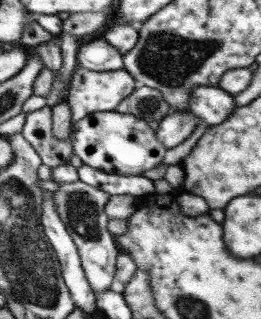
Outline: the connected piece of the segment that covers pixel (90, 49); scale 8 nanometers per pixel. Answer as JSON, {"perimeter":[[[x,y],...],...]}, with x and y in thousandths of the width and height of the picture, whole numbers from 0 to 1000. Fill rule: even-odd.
{"perimeter":[[[383,113],[303,144],[291,191],[299,210],[341,223],[471,216],[467,172]]]}

